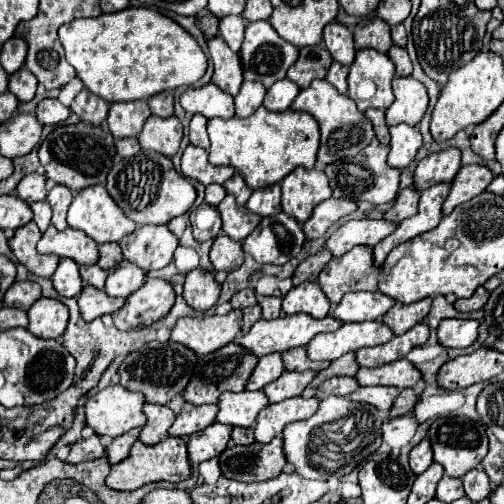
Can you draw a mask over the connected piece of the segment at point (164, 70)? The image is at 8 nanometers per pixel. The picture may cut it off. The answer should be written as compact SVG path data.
M126 8L116 14L100 14L96 18L80 18L70 24L64 24L58 30L60 42L66 50L66 60L74 66L78 78L84 86L104 98L106 102L132 102L148 100L150 96L162 90L174 90L178 86L190 86L198 82L206 72L206 54L198 46L196 38L188 34L172 18L160 14L152 8Z

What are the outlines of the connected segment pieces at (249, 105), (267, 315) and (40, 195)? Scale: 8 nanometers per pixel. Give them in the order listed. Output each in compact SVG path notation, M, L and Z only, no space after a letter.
M244 82L238 96L234 98L236 102L236 116L238 118L248 118L250 114L256 112L256 108L262 106L266 88L258 82Z
M256 294L256 298L258 298L258 304L262 308L262 318L264 320L272 320L272 318L278 318L280 316L282 298L276 298L276 296L260 296L260 294Z
M28 174L20 180L16 194L26 202L26 204L34 204L38 200L46 200L46 178L42 174Z

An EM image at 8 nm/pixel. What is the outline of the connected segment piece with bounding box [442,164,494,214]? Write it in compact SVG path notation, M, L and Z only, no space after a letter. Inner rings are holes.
M464 166L452 180L452 188L448 198L442 204L442 214L450 214L456 206L464 204L466 200L472 200L474 196L482 194L486 186L492 182L492 172L486 166Z

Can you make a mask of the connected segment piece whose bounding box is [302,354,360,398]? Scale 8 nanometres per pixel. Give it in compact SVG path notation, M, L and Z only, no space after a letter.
M346 354L346 356L338 358L338 360L334 360L326 370L318 372L316 378L312 380L312 384L302 392L302 396L304 396L304 398L314 396L318 384L324 382L326 378L332 378L332 376L354 376L354 374L358 372L358 368L360 368L360 366L356 366L356 358L354 358L354 354Z

